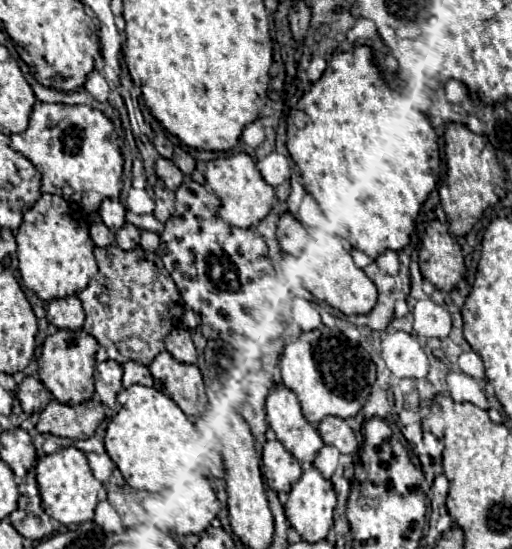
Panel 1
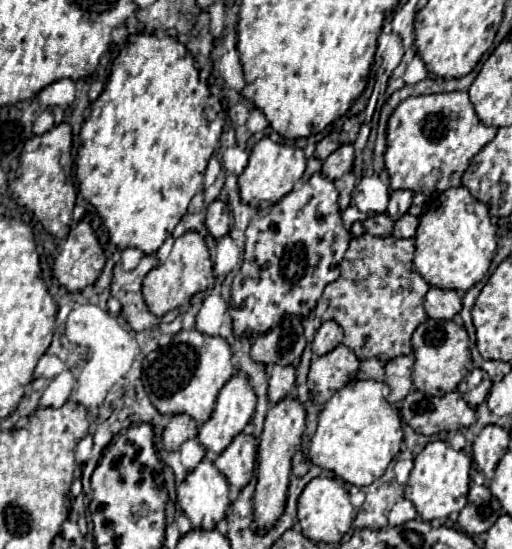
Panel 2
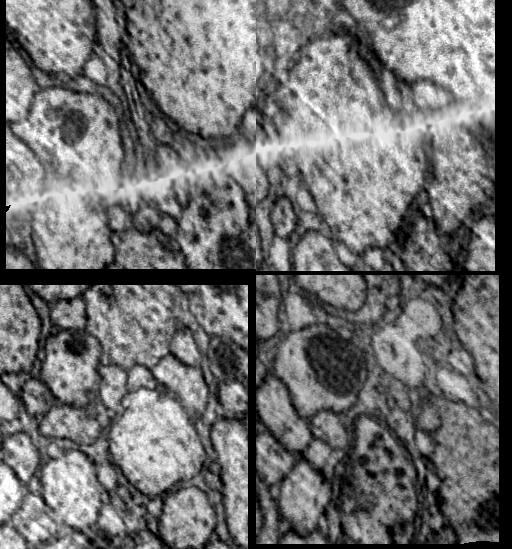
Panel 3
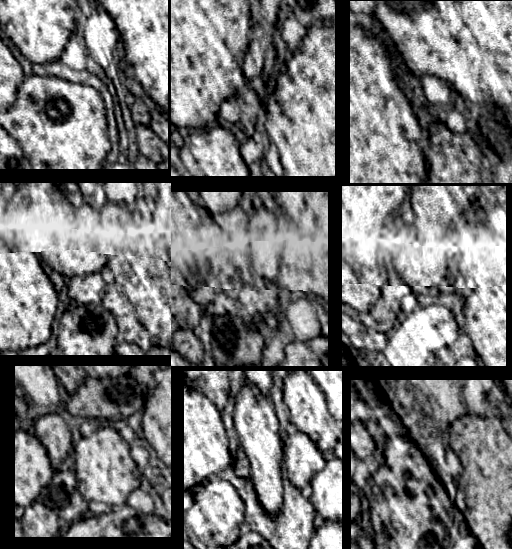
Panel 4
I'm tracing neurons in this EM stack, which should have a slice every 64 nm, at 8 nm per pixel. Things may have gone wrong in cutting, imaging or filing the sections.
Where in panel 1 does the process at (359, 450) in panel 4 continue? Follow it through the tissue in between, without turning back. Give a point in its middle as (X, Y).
(335, 430)

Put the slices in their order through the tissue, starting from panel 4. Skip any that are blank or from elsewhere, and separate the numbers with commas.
4, 2, 3, 1

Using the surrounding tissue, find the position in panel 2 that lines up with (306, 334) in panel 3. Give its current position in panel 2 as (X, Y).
(200, 341)

